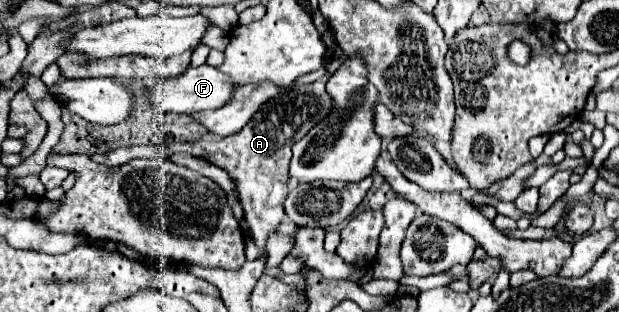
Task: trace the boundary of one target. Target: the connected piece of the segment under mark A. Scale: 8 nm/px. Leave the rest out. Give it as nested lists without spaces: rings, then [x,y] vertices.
[[[324,76],[314,84],[294,88],[292,92],[270,100],[234,136],[228,136],[220,142],[192,142],[192,156],[206,158],[210,164],[224,168],[236,182],[252,240],[262,250],[266,250],[268,236],[280,230],[280,224],[286,216],[284,212],[284,200],[288,196],[286,164],[290,164],[290,146],[296,140],[300,140],[312,126],[316,126],[332,108],[332,100],[324,90],[326,80],[328,78]]]

